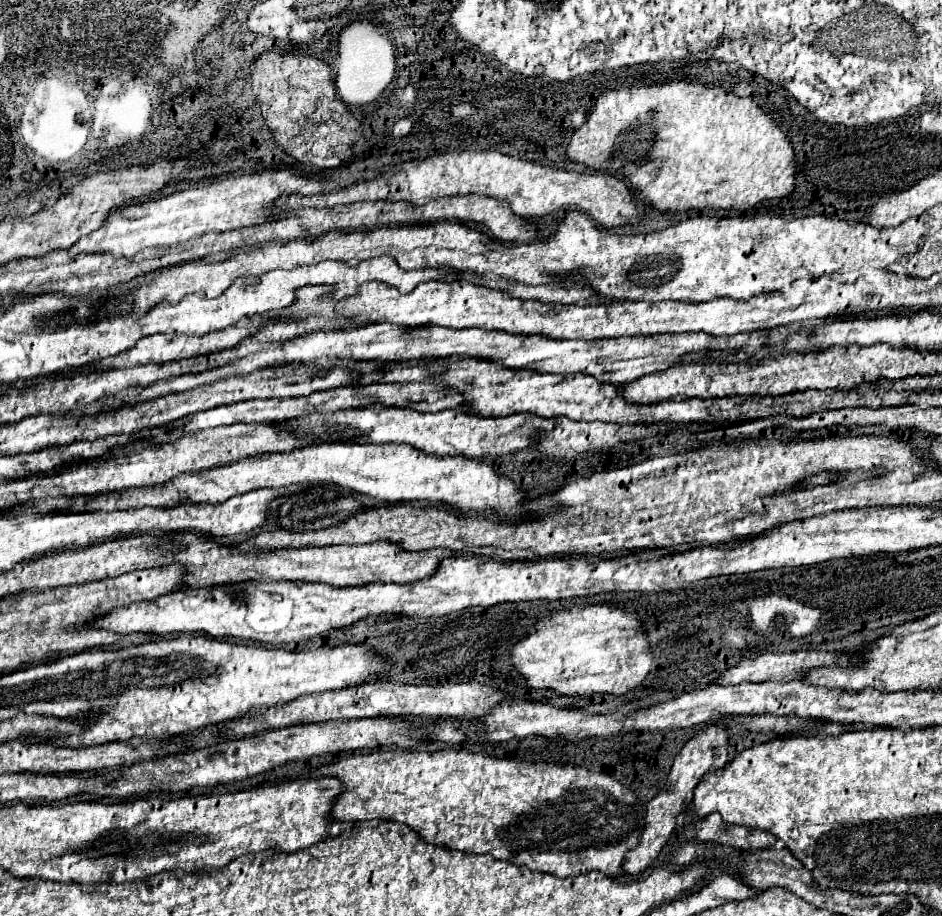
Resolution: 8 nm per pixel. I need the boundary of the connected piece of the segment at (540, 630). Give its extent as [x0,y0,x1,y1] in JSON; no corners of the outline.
[510,604,652,698]

